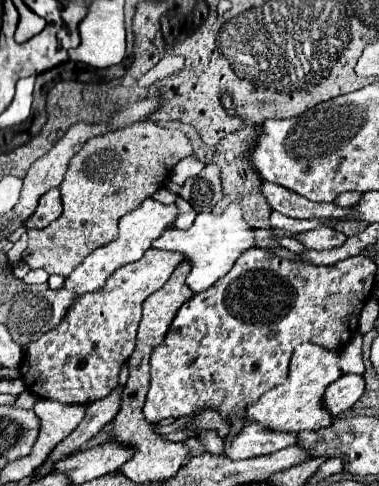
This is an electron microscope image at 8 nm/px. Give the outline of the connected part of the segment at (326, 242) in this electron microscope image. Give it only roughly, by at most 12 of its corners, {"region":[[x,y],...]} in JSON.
{"region":[[296,234],[308,250],[330,250],[342,244],[332,244],[334,236]]}

